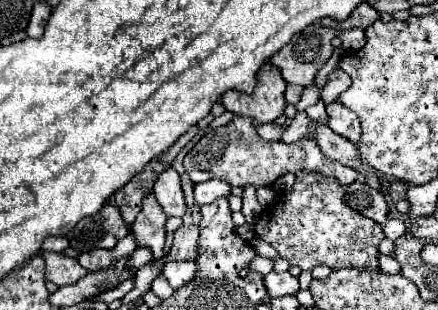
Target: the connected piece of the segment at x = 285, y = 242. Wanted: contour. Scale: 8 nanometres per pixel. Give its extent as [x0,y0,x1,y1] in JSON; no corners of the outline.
[255,174,385,270]

